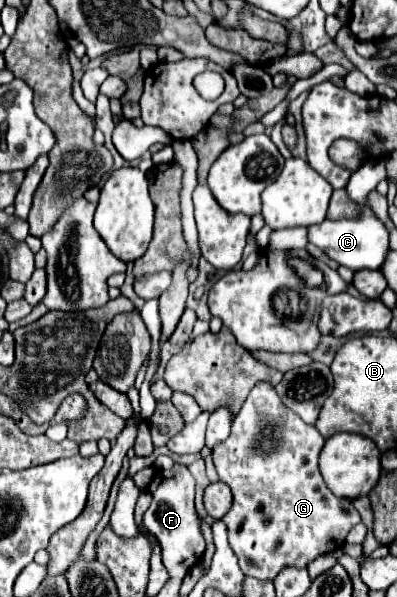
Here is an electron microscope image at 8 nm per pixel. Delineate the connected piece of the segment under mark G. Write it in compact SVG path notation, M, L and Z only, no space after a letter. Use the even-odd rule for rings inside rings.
M259 382L251 390L243 408L239 410L231 426L231 436L215 446L213 450L215 468L219 472L219 478L233 492L233 506L225 514L223 522L229 530L229 544L237 554L239 566L245 576L253 576L259 580L273 580L285 566L305 568L317 556L341 548L345 544L347 532L361 522L359 512L355 510L351 500L337 498L335 494L331 494L331 490L327 490L321 478L317 458L323 444L325 438L319 434L315 426L305 424L303 420L299 420L299 416L289 412L281 404L271 384L267 386L267 382ZM263 426L271 426L271 438L275 438L275 450L271 450L271 454L259 454L259 450L255 450L255 446L259 446L259 434L263 434Z

